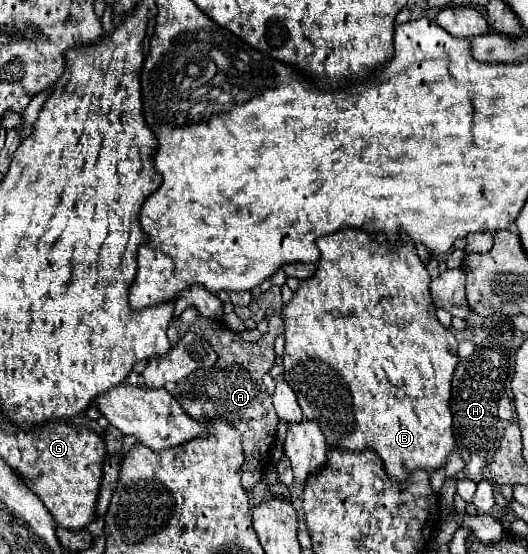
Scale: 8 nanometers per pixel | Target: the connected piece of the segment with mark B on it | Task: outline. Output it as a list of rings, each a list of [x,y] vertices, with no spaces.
[[[341,229],[333,235],[325,235],[317,239],[319,247],[319,263],[313,277],[299,283],[299,289],[293,293],[293,299],[283,305],[281,317],[285,325],[285,355],[283,355],[283,367],[285,367],[285,379],[293,387],[297,401],[303,409],[303,415],[311,421],[317,421],[323,435],[327,437],[329,447],[345,447],[353,451],[373,449],[383,459],[385,471],[393,481],[403,483],[409,475],[409,471],[421,467],[427,471],[435,471],[437,467],[445,467],[447,455],[455,449],[455,437],[453,437],[453,417],[449,411],[449,399],[451,399],[451,377],[459,363],[457,357],[457,339],[455,335],[441,327],[441,323],[435,317],[435,305],[429,295],[429,273],[425,271],[415,245],[411,239],[401,233],[397,239],[397,247],[393,247],[385,233],[367,233],[363,229]]]

